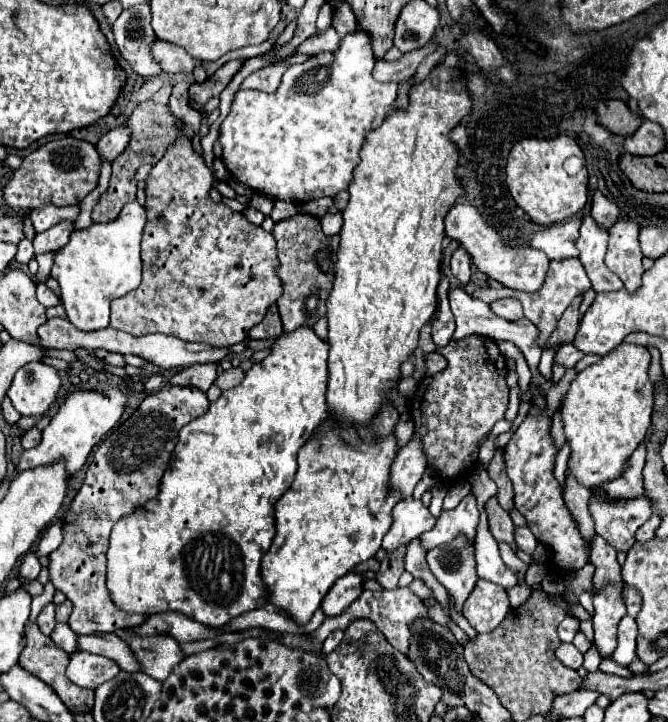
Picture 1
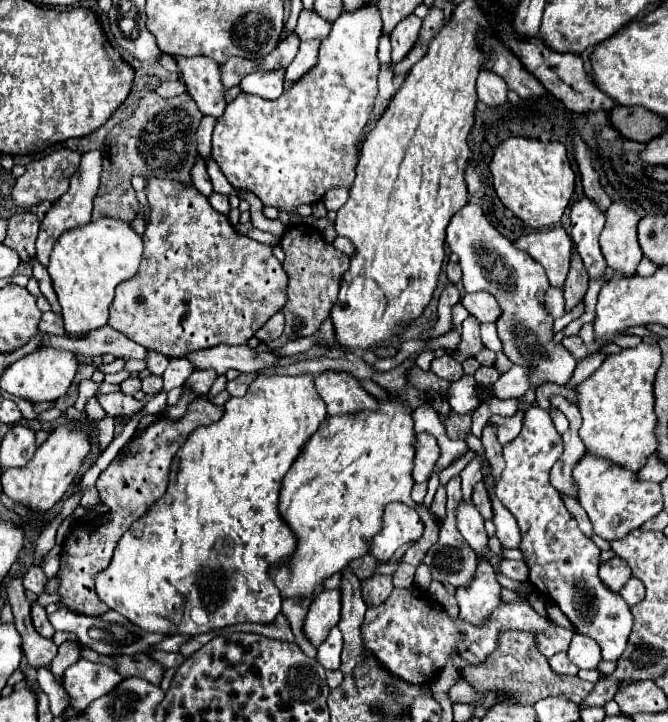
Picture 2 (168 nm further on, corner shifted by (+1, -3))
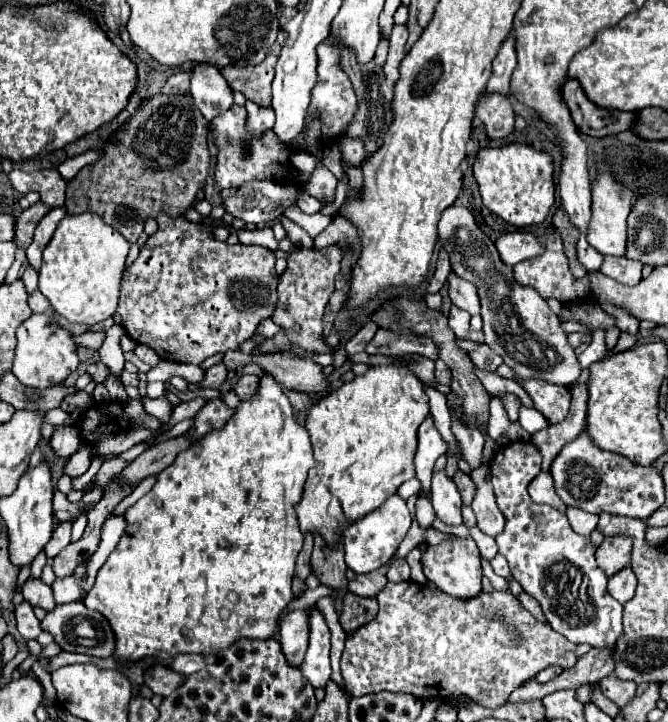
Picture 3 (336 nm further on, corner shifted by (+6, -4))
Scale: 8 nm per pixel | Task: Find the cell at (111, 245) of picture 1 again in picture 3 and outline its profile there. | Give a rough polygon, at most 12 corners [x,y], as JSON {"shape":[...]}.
{"shape":[[68,214],[38,290],[68,322],[112,318],[128,240]]}

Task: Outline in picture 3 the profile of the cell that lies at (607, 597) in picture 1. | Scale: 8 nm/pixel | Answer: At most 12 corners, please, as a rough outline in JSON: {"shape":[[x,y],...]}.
{"shape":[[618,534],[596,548],[598,566],[612,576],[630,564],[630,538]]}

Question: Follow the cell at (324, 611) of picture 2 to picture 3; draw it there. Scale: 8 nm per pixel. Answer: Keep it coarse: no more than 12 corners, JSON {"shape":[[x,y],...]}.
{"shape":[[308,610],[280,620],[280,646],[300,666],[308,646]]}

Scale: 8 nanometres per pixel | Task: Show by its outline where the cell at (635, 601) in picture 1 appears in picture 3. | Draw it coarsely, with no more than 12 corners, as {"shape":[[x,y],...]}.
{"shape":[[630,566],[608,578],[608,592],[622,604],[636,592]]}

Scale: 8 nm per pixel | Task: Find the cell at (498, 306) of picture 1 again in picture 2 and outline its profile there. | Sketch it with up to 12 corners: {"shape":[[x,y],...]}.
{"shape":[[465,293],[461,303],[479,323],[495,323],[503,313],[495,297]]}

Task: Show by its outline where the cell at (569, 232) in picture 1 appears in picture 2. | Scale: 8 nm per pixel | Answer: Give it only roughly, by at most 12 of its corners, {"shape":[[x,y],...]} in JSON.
{"shape":[[563,227],[523,235],[515,247],[563,287],[573,241]]}

